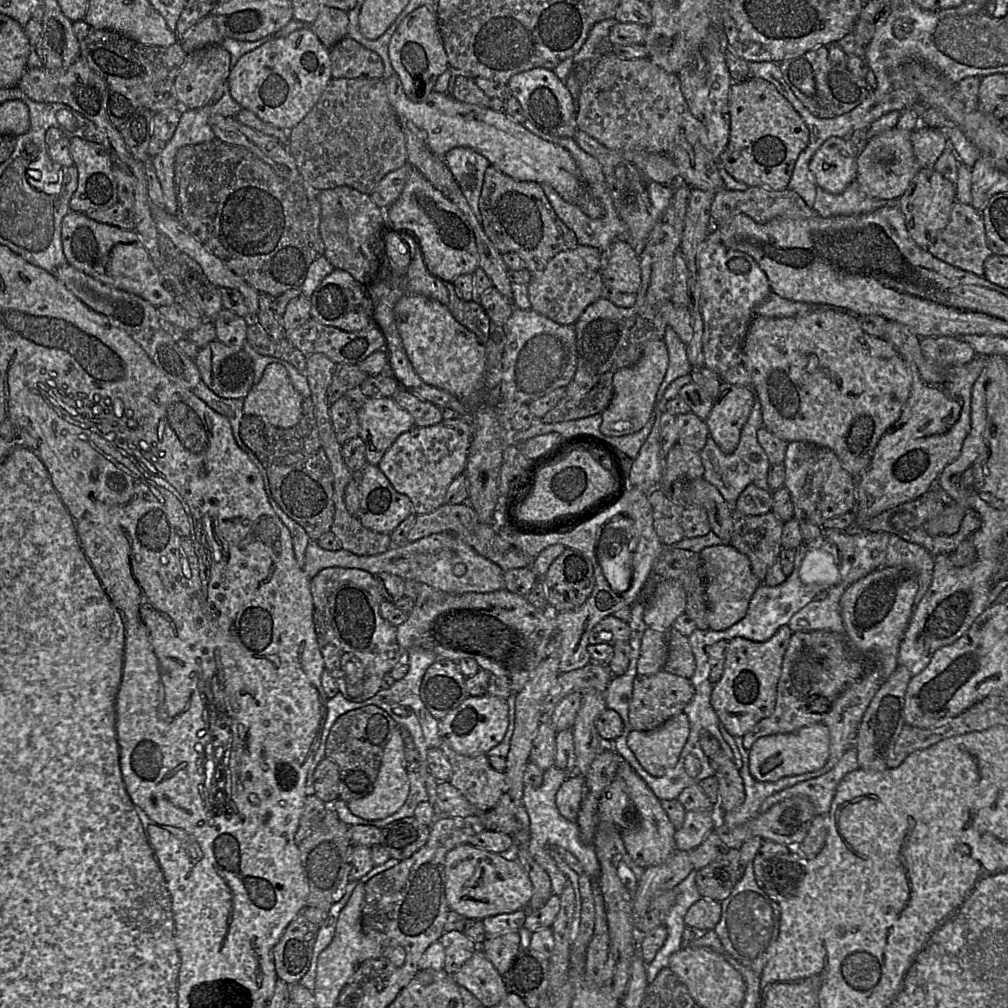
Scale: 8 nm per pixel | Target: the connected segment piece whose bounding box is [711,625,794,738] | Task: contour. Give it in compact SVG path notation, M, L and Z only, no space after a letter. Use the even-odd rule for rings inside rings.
M783 625L766 642L756 643L744 638L734 638L728 642L726 649L724 671L721 679L714 684L711 694L711 704L721 725L733 736L743 737L750 732L757 723L769 717L774 711L777 686L782 672L782 661L794 632Z

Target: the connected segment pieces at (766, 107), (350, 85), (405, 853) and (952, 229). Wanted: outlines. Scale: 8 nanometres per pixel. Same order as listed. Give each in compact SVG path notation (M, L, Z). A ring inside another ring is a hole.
M762 78L733 81L728 95L729 141L720 155L720 166L731 177L750 187L787 189L795 162L809 143L809 130L801 116Z
M379 78L332 79L311 111L288 132L287 150L296 162L298 170L303 178L303 183L307 188L315 193L327 189L334 189L340 186L348 186L361 193L370 195L378 183L388 173L401 168L407 163L405 135L402 131L399 119L388 101L385 82L383 79Z
M412 816L386 825L381 833L381 845L393 859L401 861L409 858L427 842L430 825Z
M955 203L945 228L939 233L927 251L938 260L953 267L982 276L984 262L992 253L987 245L985 228L980 211L970 204Z

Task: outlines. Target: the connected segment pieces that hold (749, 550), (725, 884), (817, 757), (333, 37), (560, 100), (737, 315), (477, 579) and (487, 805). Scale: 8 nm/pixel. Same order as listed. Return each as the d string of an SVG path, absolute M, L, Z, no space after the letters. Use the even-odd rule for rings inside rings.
M734 510L733 520L733 533L727 544L749 558L754 575L763 582L769 569L778 561L782 550L781 535L784 522L771 511L759 516L743 516Z
M730 849L695 874L695 882L702 899L722 902L743 877L744 863L738 849Z
M819 723L792 733L759 738L749 750L749 769L759 782L775 782L785 777L803 775L823 768L830 756L829 729Z
M324 7L316 20L308 25L319 38L321 43L328 49L332 49L348 33L349 17L347 12Z
M535 68L513 75L507 82L512 96L521 104L526 119L545 133L573 138L578 132L575 100L566 84L551 69Z
M711 218L710 233L703 240L697 256L697 282L700 288L700 309L703 322L702 349L704 366L719 375L742 362L745 335L752 319L756 316L754 308L771 289L768 278L759 265L749 255L726 247L718 233L713 229L716 223ZM744 256L751 263L747 272L731 271L728 259Z
M454 532L433 534L413 542L396 545L386 552L376 555L357 555L345 549L326 550L309 541L305 551L305 564L302 567L308 578L329 567L357 568L373 575L386 572L398 575L404 580L425 583L450 594L489 593L505 589L504 571L489 559L478 554Z
M444 742L439 748L452 766L449 782L480 811L493 809L505 791L506 774L495 770L486 756L459 754Z

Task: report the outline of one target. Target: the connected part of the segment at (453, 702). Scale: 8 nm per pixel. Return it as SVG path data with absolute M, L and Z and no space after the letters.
M440 659L428 667L419 695L434 718L441 720L469 697L465 681L457 661Z

